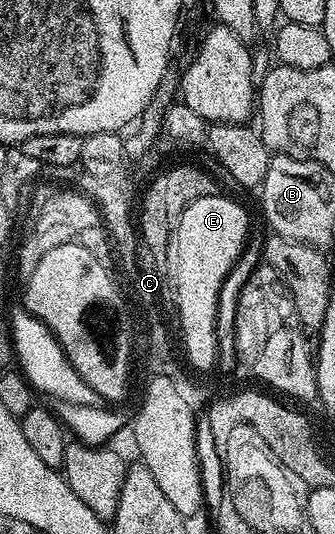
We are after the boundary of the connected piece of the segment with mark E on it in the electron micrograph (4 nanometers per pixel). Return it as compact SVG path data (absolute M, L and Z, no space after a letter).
M216 194L197 198L187 207L187 217L179 224L179 233L172 239L172 265L177 274L180 291L181 326L179 332L183 336L183 348L187 351L187 360L195 368L216 367L219 352L219 338L216 332L215 315L217 314L218 294L225 282L226 275L237 262L247 242L249 223L247 212L235 200Z

